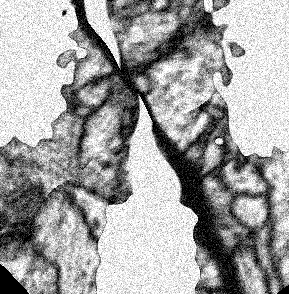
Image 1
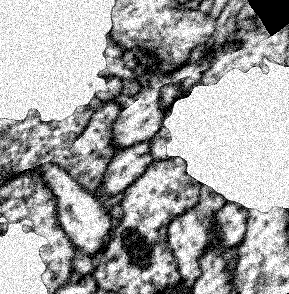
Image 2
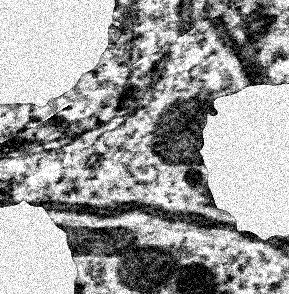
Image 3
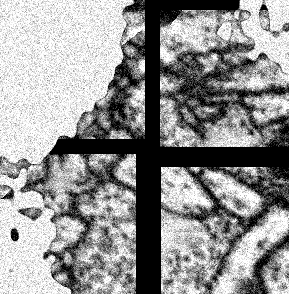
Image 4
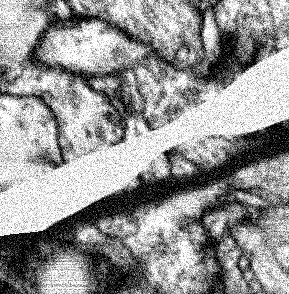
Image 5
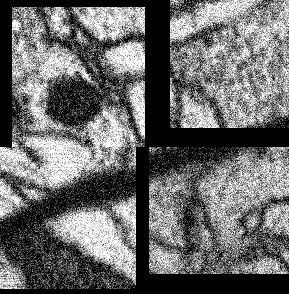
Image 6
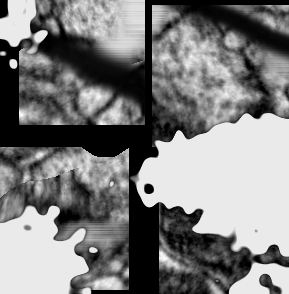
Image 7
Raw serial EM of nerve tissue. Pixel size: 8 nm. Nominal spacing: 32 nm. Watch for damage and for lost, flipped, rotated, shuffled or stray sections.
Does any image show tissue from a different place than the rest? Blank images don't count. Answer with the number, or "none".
3

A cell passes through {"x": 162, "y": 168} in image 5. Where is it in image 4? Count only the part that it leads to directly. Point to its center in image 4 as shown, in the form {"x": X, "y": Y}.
{"x": 245, "y": 202}

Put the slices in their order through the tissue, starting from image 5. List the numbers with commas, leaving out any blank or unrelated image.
5, 7, 1, 2, 6, 4

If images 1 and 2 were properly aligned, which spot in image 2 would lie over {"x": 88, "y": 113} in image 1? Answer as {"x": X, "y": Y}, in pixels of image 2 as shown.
{"x": 97, "y": 106}

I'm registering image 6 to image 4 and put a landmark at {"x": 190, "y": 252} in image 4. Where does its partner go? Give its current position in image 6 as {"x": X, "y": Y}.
{"x": 226, "y": 63}

